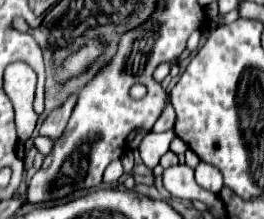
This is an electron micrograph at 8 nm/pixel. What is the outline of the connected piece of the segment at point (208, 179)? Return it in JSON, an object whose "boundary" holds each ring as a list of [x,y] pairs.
{"boundary":[[[200,162],[200,166],[196,168],[196,182],[204,190],[210,190],[214,194],[218,194],[222,190],[222,174],[220,174],[220,170],[206,164],[206,162]]]}

